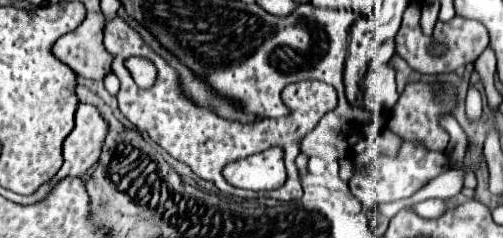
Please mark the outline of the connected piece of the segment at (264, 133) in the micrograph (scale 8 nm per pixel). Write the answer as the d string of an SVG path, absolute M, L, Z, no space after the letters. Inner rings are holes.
M121 17L111 19L105 25L105 49L115 55L113 59L113 71L121 81L121 91L117 95L119 101L119 109L121 113L127 117L129 123L133 123L139 131L145 131L159 147L163 147L173 159L185 163L191 167L191 171L205 181L215 183L215 187L227 195L237 195L243 199L255 199L255 197L271 197L277 201L297 201L303 195L301 189L301 181L297 175L297 167L295 167L295 157L299 155L299 139L303 139L303 135L307 135L307 131L315 129L315 123L319 123L319 119L327 113L333 111L337 105L337 93L331 85L323 83L323 81L299 81L291 85L291 103L287 103L287 107L291 109L291 115L281 117L281 119L257 119L253 123L241 123L241 121L227 121L223 117L219 117L217 113L213 113L209 107L203 107L195 101L191 101L181 87L181 79L179 73L167 65L167 61L157 55L143 39L141 35L131 29ZM131 55L139 55L139 57L147 57L155 63L159 75L157 81L151 89L139 89L135 85L135 81L131 79L127 67L125 67L125 59ZM271 147L281 147L285 151L285 169L287 172L287 180L279 189L273 191L245 191L245 189L237 189L231 187L223 175L221 169L237 159L249 157L253 153L261 153L265 149Z

